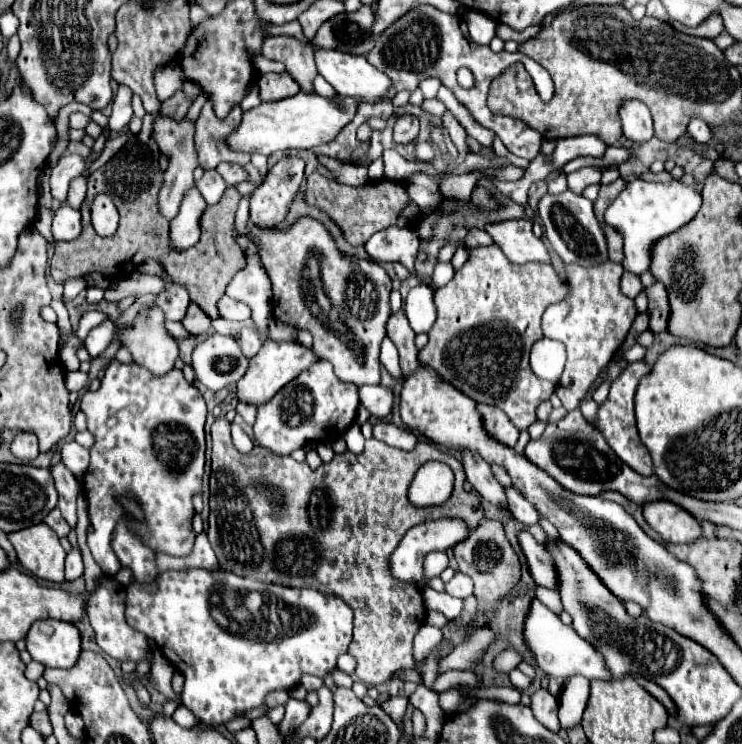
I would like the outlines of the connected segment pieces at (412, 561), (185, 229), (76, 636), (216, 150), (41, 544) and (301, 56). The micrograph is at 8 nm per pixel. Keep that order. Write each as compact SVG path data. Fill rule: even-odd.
M438 520L438 522L424 522L422 526L414 526L414 530L408 530L406 536L400 540L400 544L396 546L394 554L388 560L388 568L392 578L396 578L398 582L404 584L414 584L416 588L424 588L424 558L426 554L434 552L434 550L446 550L450 546L454 546L456 542L464 540L468 536L466 526L462 526L462 522L450 522L446 520Z
M192 186L182 200L178 216L174 218L174 222L170 222L170 240L176 250L190 248L198 242L200 238L198 222L200 222L204 208L206 208L205 200L198 189Z
M38 620L26 634L32 660L50 668L70 668L80 654L80 632L62 620Z
M210 102L204 104L194 134L194 146L196 146L200 168L204 170L214 168L218 166L218 162L236 162L240 166L246 166L250 162L250 154L234 152L226 144L226 138L238 128L240 122L242 122L240 106L236 106L228 118L218 122L218 118L214 118L214 110Z
M36 524L18 532L10 532L18 562L36 578L48 582L64 582L64 558L66 552L60 546L58 536L46 524Z
M268 36L264 40L262 54L270 60L284 62L300 88L312 90L312 80L316 76L312 46L302 44L292 36Z

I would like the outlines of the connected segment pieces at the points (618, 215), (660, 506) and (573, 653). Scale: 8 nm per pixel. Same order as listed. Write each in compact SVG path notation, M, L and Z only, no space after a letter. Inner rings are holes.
M634 180L630 184L626 184L626 188L608 206L608 210L604 214L606 222L624 234L624 260L622 260L624 270L642 274L646 270L646 266L650 264L650 260L648 260L650 244L654 244L658 238L682 228L686 222L690 222L698 214L700 206L702 206L700 192L694 186L684 184L682 180L670 180L670 182Z
M650 502L642 508L642 514L650 528L670 544L690 544L702 534L700 522L672 502Z
M534 600L530 606L530 614L526 618L526 630L524 630L528 648L532 650L536 664L548 674L548 676L560 676L560 678L570 678L570 676L584 676L588 680L610 680L612 674L606 668L606 662L602 654L588 644L584 638L580 638L572 626L562 624L562 620L548 610L540 600Z

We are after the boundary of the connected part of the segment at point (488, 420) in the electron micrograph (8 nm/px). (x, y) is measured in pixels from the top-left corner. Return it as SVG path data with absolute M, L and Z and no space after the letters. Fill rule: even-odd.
M480 404L478 410L482 412L484 416L484 426L486 430L496 436L502 444L506 446L516 446L518 442L518 428L510 422L510 418L500 410L500 408L494 408L494 406L486 406L486 404Z

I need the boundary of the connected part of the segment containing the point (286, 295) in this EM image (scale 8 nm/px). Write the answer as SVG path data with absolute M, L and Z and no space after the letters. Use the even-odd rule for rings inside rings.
M300 218L296 224L292 224L288 230L258 230L256 226L252 226L252 234L258 236L258 240L262 242L262 248L260 248L260 256L262 256L262 262L268 270L268 276L272 280L272 292L274 292L274 298L272 298L272 310L274 310L274 318L294 326L296 330L308 330L312 336L314 336L314 352L318 352L322 360L328 360L332 366L334 366L334 374L342 380L342 382L350 382L350 384L356 384L356 386L362 386L362 384L378 384L380 382L380 360L378 360L378 354L380 354L380 342L384 340L386 336L386 322L390 318L390 290L392 290L392 282L390 282L390 276L386 274L386 270L382 266L374 266L374 262L370 260L358 260L358 258L352 258L352 256L344 256L336 250L334 246L334 240L332 236L328 234L328 230L318 222L318 220L312 220L312 218Z

